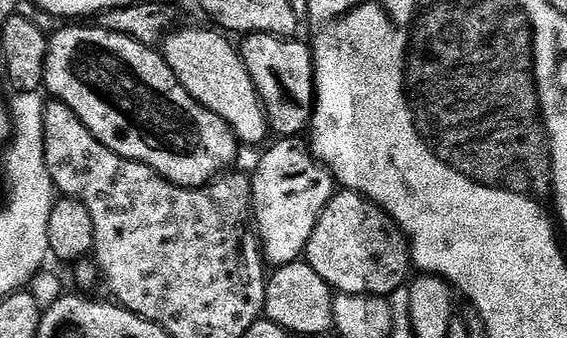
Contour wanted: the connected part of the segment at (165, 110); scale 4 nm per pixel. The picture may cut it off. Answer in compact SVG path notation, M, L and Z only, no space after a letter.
M83 24L68 26L71 26L68 30L50 35L43 86L48 95L51 93L58 101L64 102L83 121L97 141L109 147L114 154L134 162L144 162L177 186L203 188L234 167L231 165L241 149L239 139L221 116L209 112L209 108L189 96L158 49L112 30L86 30Z

